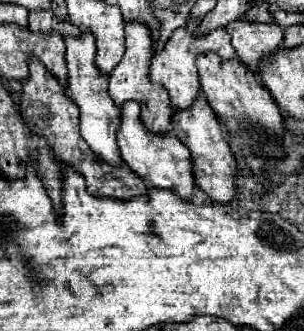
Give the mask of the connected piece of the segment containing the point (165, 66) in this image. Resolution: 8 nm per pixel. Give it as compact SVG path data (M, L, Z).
M186 25L186 27L180 27L178 31L174 31L174 35L166 41L166 47L154 55L152 65L150 65L150 79L168 89L172 109L186 109L198 97L200 81L198 81L198 71L196 71L196 57L204 51L214 51L222 59L230 59L234 55L234 47L230 45L228 31L220 27L218 31L210 31L206 35L196 37Z

